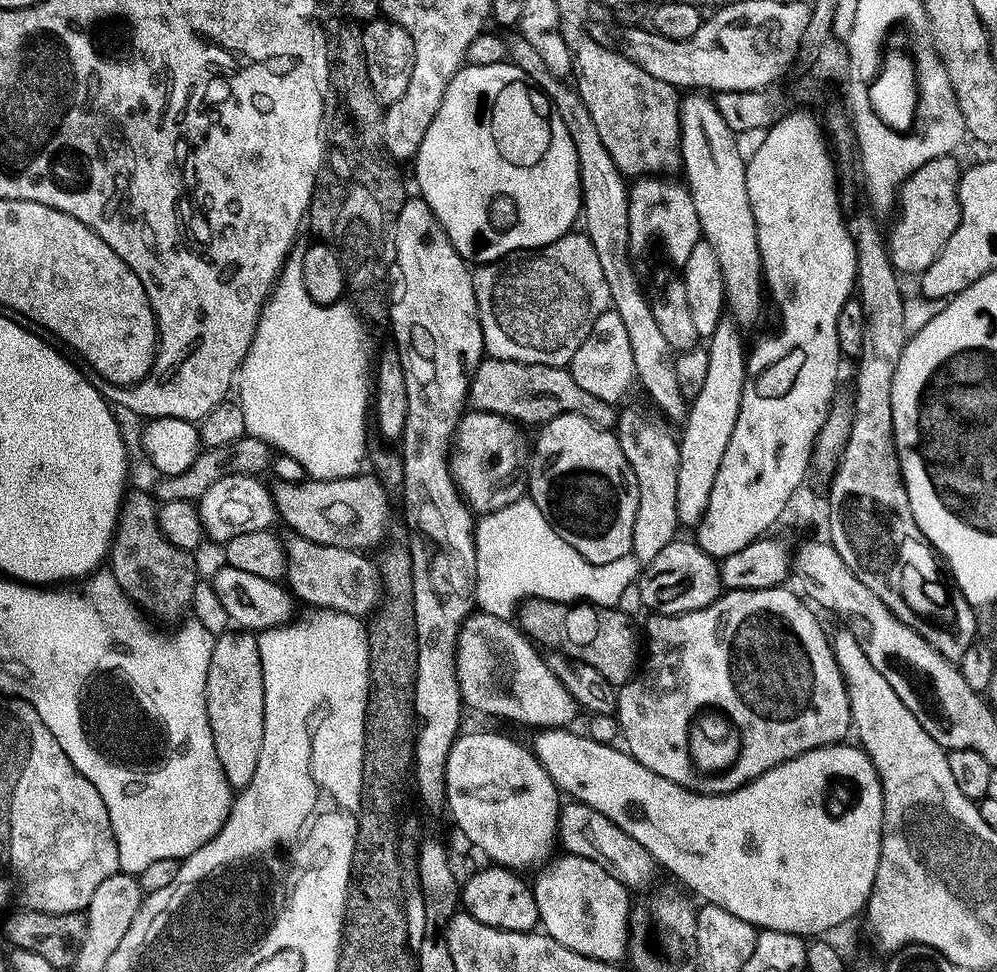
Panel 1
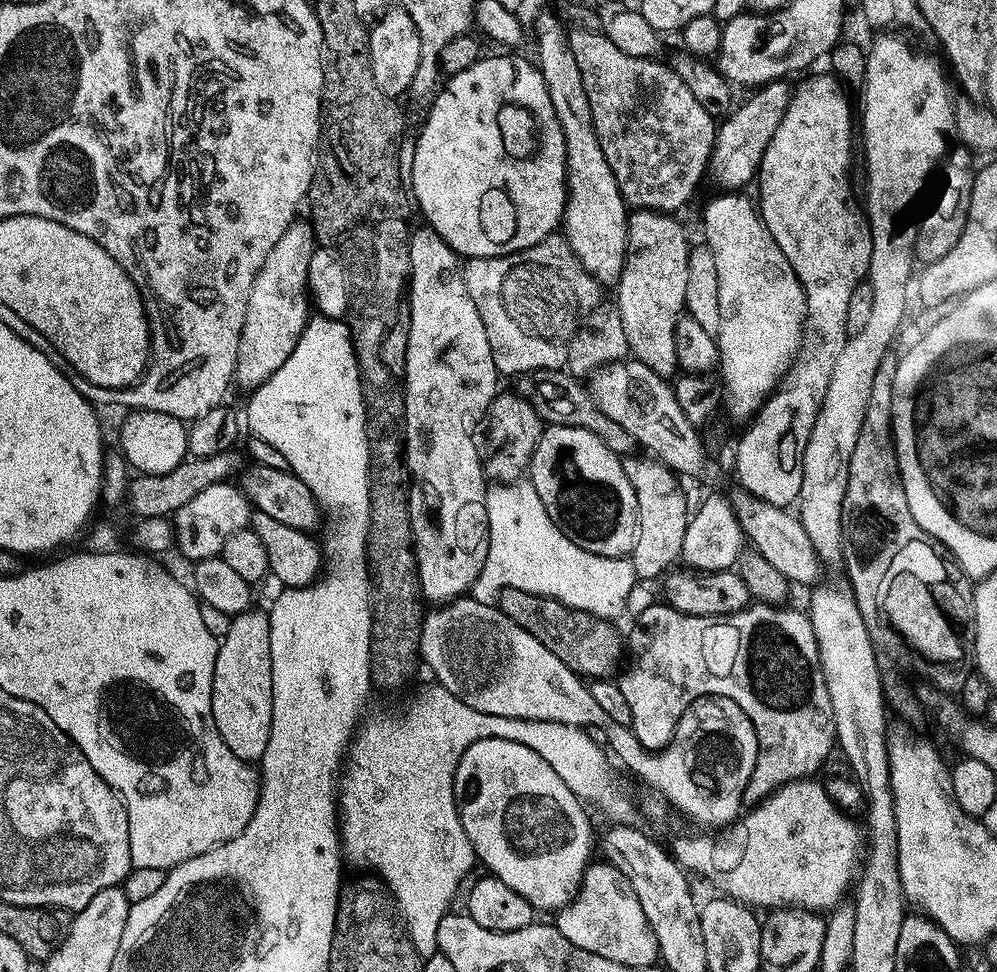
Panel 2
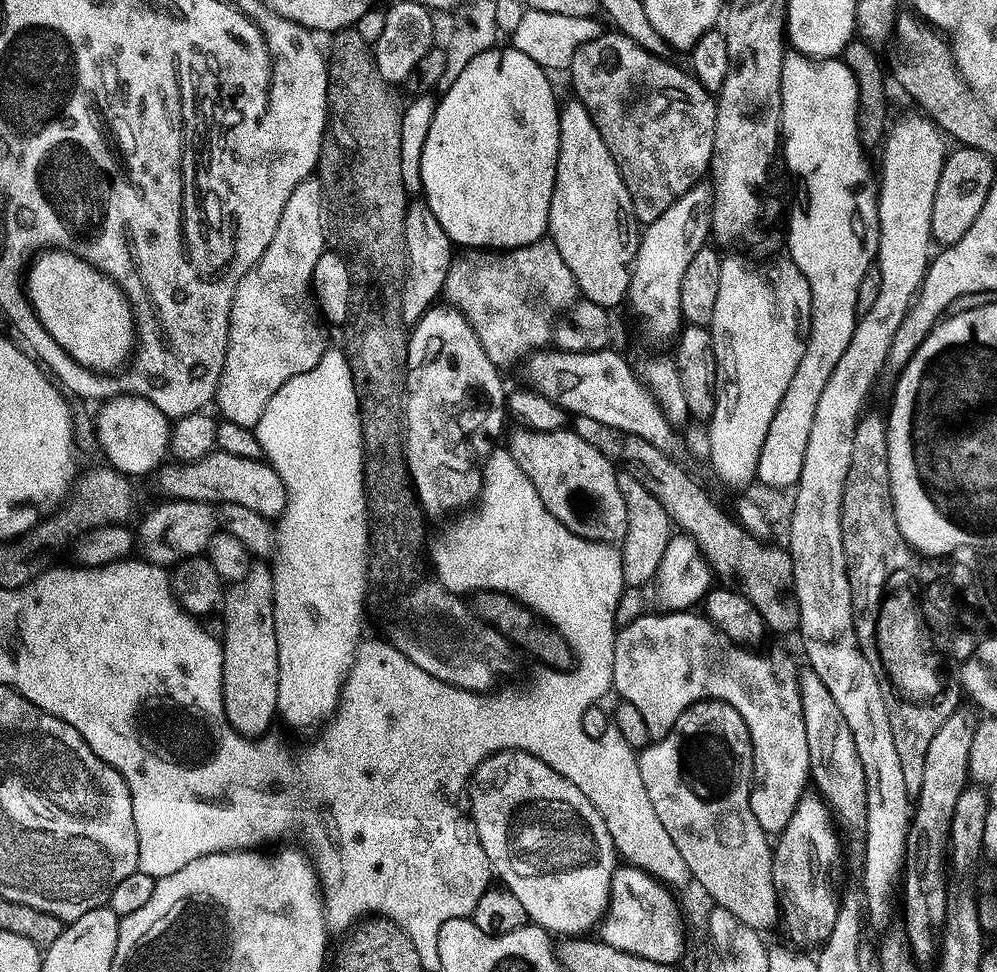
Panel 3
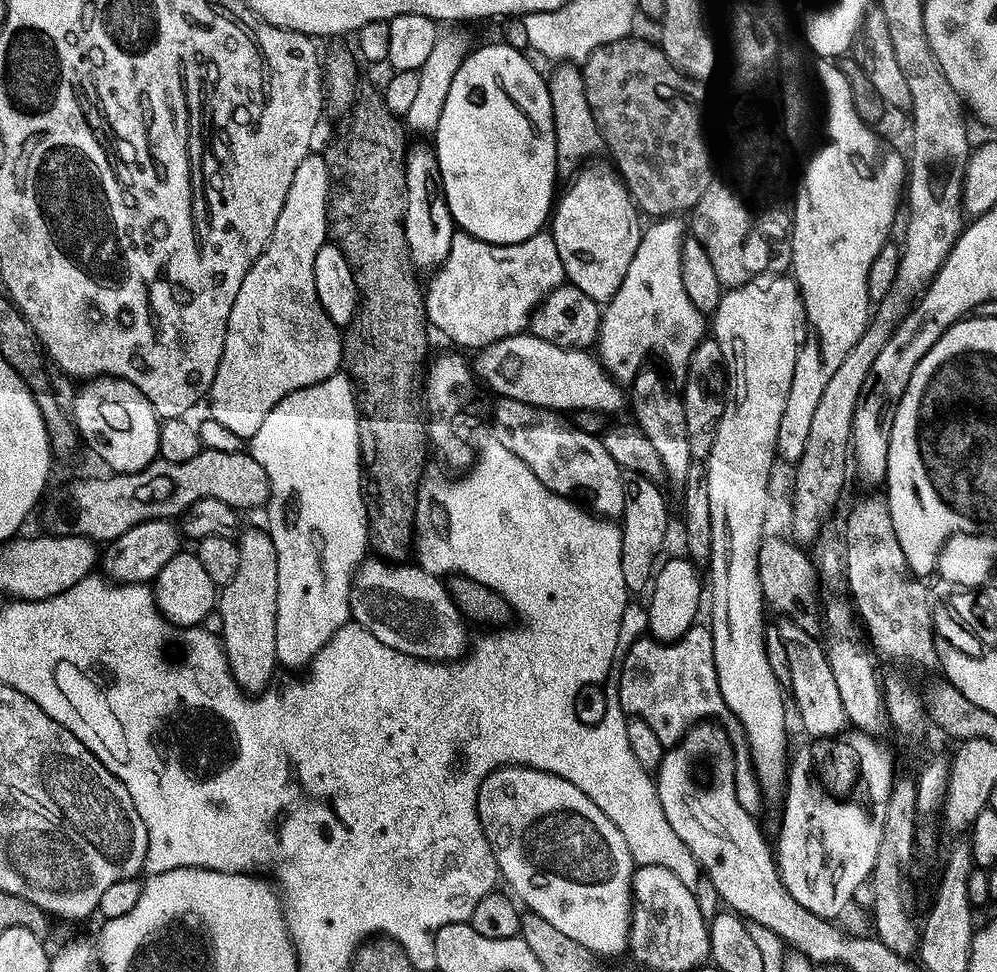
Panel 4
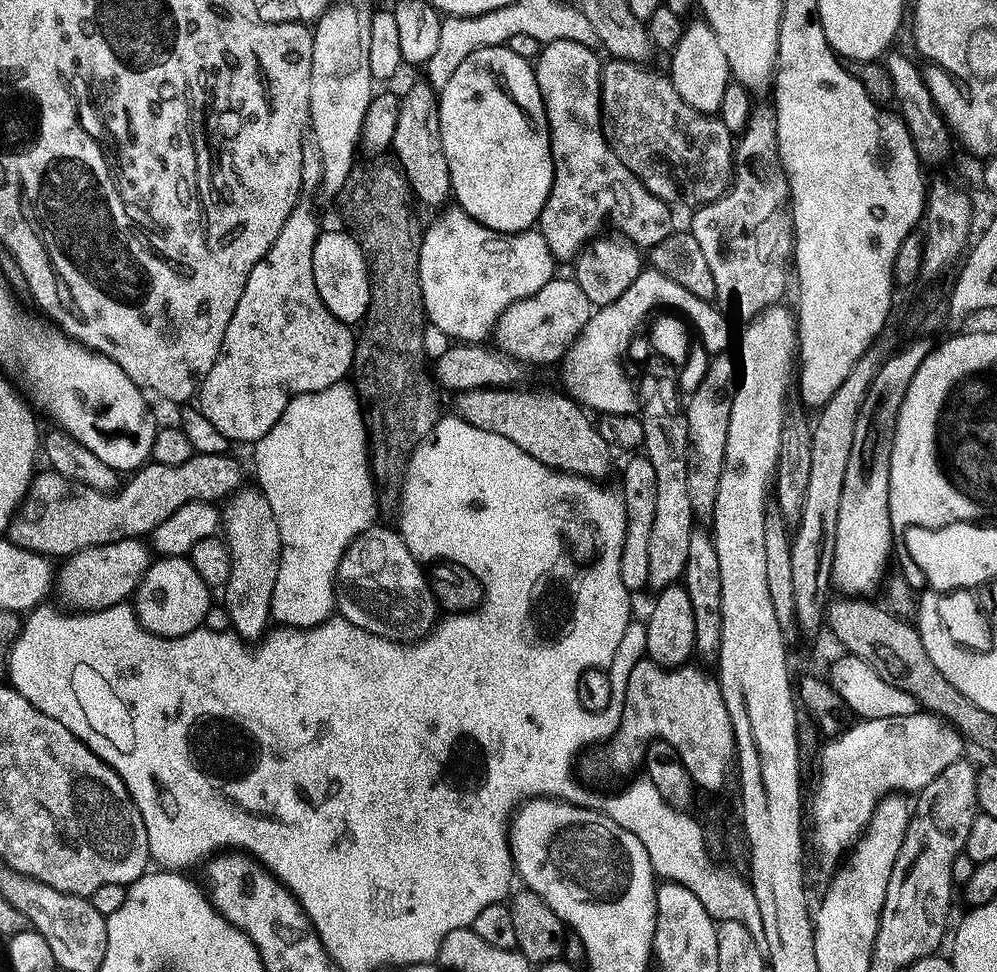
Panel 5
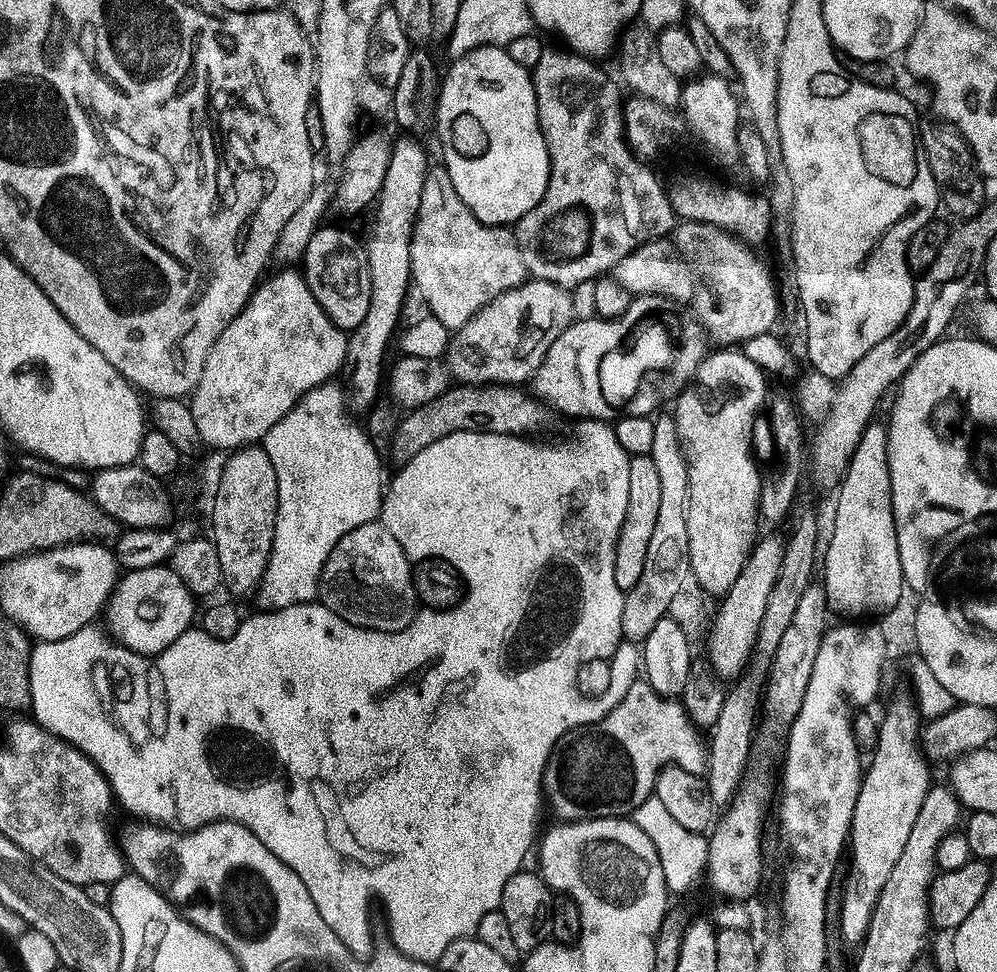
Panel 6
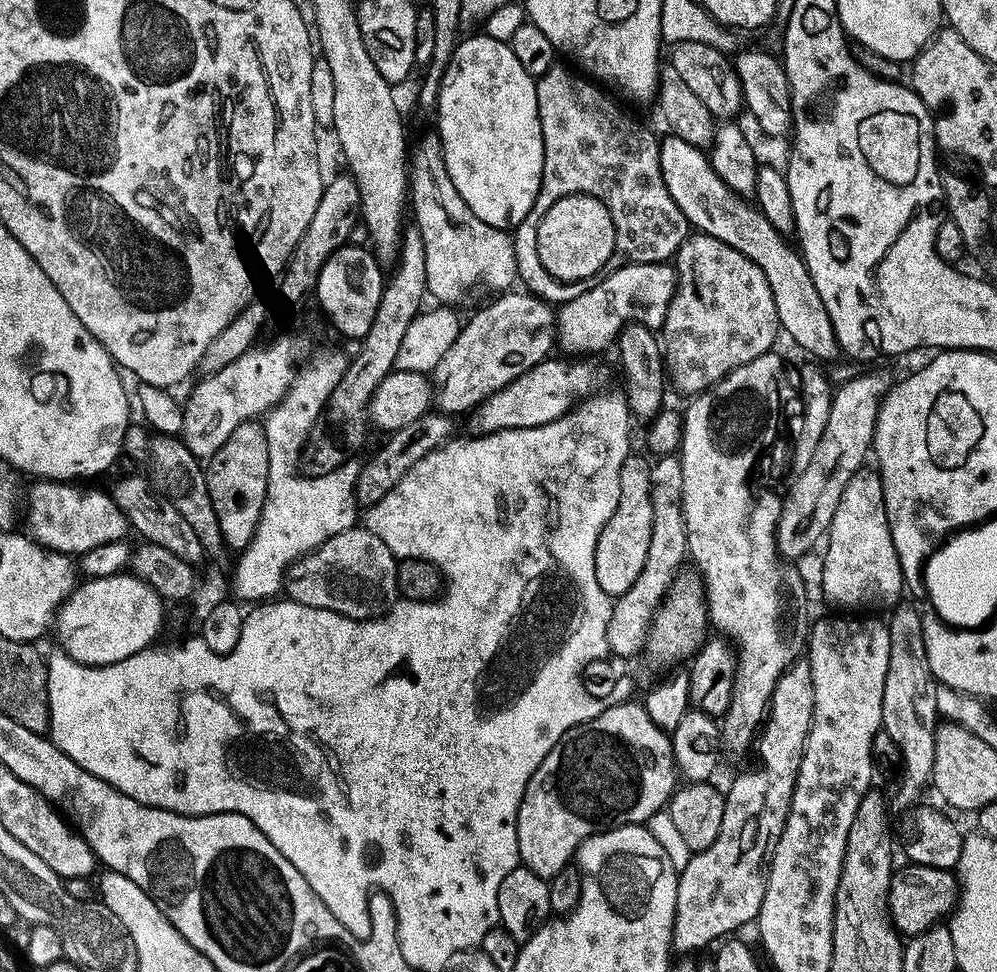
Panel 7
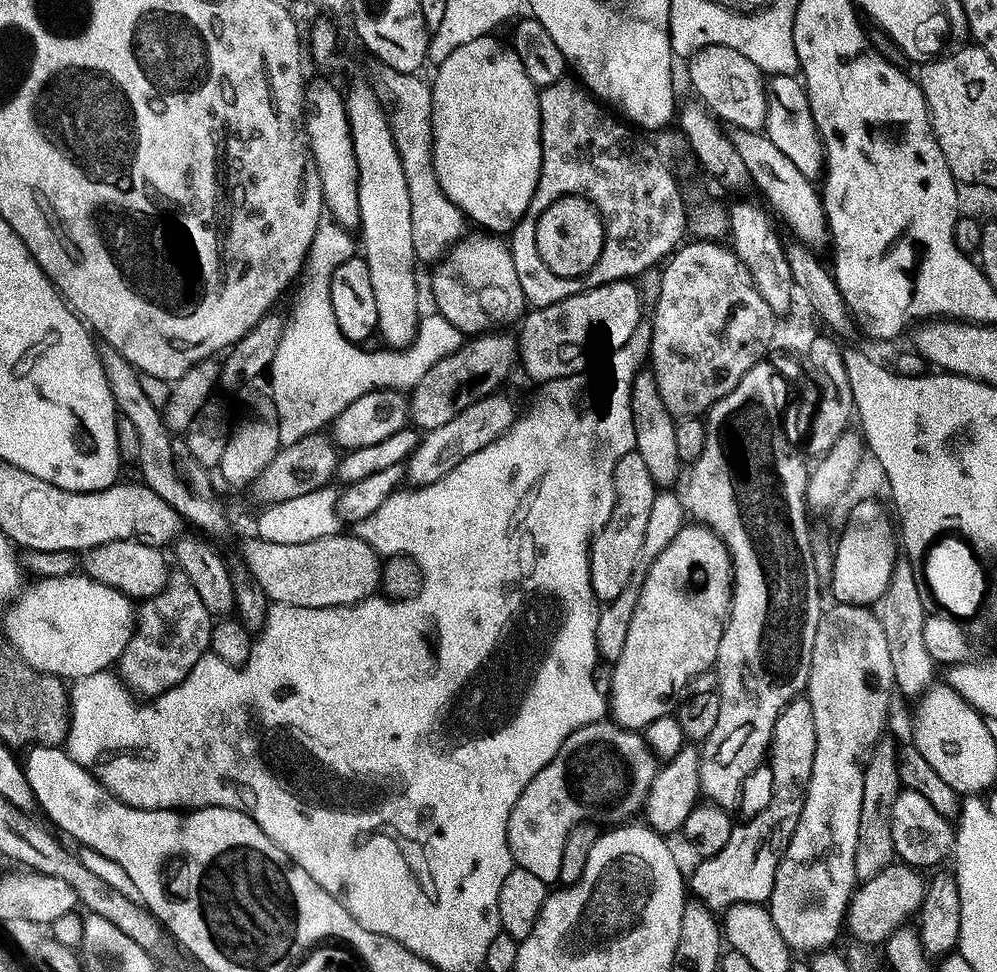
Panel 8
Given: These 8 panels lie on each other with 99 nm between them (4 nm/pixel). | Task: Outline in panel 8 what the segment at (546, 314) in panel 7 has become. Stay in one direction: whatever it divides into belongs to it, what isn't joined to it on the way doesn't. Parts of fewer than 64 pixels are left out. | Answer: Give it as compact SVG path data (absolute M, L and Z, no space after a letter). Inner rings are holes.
M491 331L483 335L473 335L460 345L453 356L444 356L422 374L422 382L411 389L408 414L417 429L427 430L446 426L450 418L462 414L466 406L484 396L491 396L496 388L518 364L518 340L515 335L503 336L503 331Z

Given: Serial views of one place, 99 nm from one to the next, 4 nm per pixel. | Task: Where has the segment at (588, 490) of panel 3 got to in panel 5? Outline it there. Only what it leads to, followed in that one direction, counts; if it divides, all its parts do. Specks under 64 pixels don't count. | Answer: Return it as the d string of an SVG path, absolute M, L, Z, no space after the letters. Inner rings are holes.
M524 387L475 388L461 392L455 397L455 415L470 422L470 426L478 426L478 430L490 430L490 434L502 434L502 438L510 438L510 442L514 442L518 450L526 450L530 458L538 458L538 462L542 462L547 468L569 472L571 476L586 476L589 480L603 481L603 476L612 468L614 452L603 440L595 423L588 421L589 413L563 391L547 392L544 388Z

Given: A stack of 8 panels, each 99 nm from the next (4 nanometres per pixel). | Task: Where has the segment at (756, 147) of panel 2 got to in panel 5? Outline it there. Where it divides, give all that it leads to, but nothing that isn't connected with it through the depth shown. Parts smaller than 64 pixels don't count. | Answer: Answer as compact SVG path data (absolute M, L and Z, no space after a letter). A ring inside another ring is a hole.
M641 269L636 280L620 298L593 311L592 317L565 354L562 369L564 368L563 387L567 395L596 414L631 415L628 408L632 408L632 396L638 392L638 388L630 376L620 376L620 364L616 364L616 360L623 360L629 355L628 343L631 342L632 335L655 308L684 312L683 319L690 325L695 339L697 336L704 344L712 344L715 340L724 344L728 340L728 320L719 312L721 309L715 303L698 298L656 269Z

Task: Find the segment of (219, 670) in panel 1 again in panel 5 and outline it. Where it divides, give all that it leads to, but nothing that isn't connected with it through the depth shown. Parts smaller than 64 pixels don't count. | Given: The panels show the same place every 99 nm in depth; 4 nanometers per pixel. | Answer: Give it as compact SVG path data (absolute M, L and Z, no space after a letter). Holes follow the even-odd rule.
M248 487L237 488L222 508L222 539L232 559L232 572L222 589L222 605L229 612L231 631L245 642L256 642L270 628L270 598L274 592L274 578L278 576L280 535L270 502L266 502L259 487Z

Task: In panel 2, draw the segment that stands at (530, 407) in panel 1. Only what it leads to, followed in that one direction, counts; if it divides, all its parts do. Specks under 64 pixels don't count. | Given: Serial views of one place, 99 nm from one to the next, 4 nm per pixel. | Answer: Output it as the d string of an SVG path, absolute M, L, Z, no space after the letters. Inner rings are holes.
M545 370L521 375L518 380L520 383L519 395L532 403L534 410L540 415L545 425L565 424L582 430L590 430L590 434L594 434L594 438L602 438L602 442L606 442L606 446L610 450L614 450L618 454L631 453L634 448L632 436L626 434L626 430L622 430L622 426L618 426L618 422L614 422L612 418L606 418L606 414L602 414L602 410L598 410L598 406L586 391L585 385L579 384L575 380L575 378L577 379L575 375L567 376L566 373L567 371L564 370Z

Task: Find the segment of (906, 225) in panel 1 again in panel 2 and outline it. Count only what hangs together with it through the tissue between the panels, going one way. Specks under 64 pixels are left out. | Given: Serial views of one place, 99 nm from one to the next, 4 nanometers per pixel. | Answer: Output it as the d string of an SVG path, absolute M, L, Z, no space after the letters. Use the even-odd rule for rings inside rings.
M956 146L944 157L938 168L936 193L932 196L932 205L924 217L919 217L916 230L916 258L924 264L938 262L962 238L962 230L970 214L970 194L976 181L976 172L972 168L973 153L963 146ZM940 176L940 177L939 177Z

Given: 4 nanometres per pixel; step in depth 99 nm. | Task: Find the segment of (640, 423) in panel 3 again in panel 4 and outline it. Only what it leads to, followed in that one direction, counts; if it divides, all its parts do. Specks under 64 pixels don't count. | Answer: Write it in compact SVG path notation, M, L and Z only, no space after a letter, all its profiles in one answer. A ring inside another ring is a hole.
M521 334L502 338L490 346L479 349L475 356L475 375L482 381L483 387L485 384L486 387L493 388L497 397L514 398L518 402L526 402L530 406L539 408L550 408L561 414L569 414L578 410L610 414L610 412L618 411L623 404L625 407L626 404L625 389L609 376L599 359L588 350L554 346L537 336Z

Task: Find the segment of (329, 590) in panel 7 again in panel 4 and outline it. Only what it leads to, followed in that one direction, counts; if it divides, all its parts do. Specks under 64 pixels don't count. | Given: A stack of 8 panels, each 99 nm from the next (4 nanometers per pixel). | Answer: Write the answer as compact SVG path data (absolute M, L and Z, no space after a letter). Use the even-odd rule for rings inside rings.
M365 559L352 578L350 610L351 619L370 630L378 642L419 660L458 660L470 644L469 625L457 610L445 581L412 562Z

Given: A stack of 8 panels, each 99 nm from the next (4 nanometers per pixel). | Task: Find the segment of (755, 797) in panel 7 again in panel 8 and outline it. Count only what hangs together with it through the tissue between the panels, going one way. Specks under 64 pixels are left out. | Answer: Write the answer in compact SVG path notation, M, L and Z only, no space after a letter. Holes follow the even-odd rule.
M797 698L782 710L778 722L772 731L770 745L770 764L772 760L772 797L761 812L753 814L749 820L733 823L732 833L726 846L718 854L699 861L700 865L690 872L690 892L693 897L711 910L725 910L736 903L754 903L763 905L772 897L774 878L784 856L786 846L802 818L802 806L808 793L810 774L814 770L814 750L816 749L816 731L812 704L806 698Z

